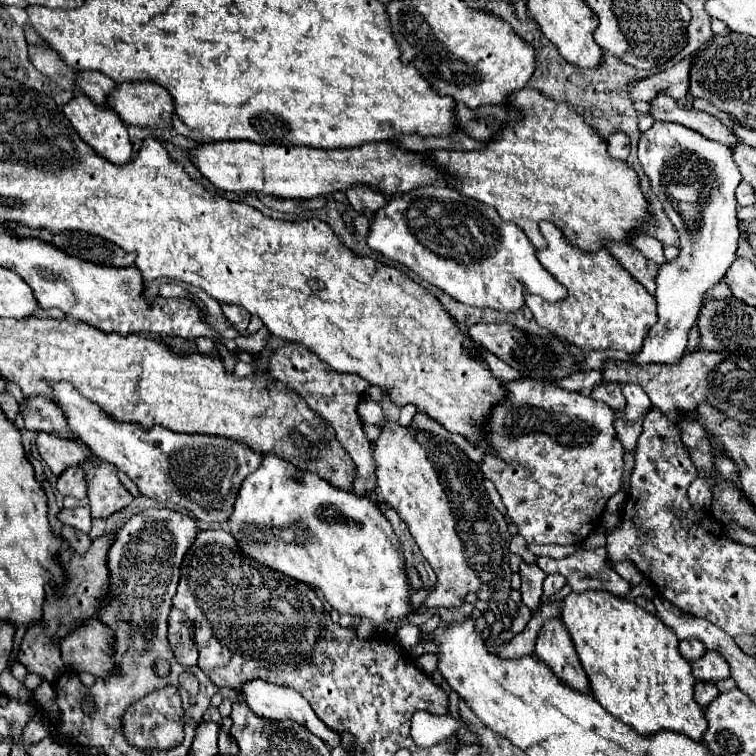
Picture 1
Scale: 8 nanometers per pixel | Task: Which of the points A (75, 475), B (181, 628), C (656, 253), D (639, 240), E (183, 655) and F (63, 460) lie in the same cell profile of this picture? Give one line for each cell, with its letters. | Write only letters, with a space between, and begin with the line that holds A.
A
B E
C D
F

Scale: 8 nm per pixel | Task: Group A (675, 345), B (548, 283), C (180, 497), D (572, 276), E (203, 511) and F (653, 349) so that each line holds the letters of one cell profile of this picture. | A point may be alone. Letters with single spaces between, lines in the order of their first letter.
A F
B
C E
D

